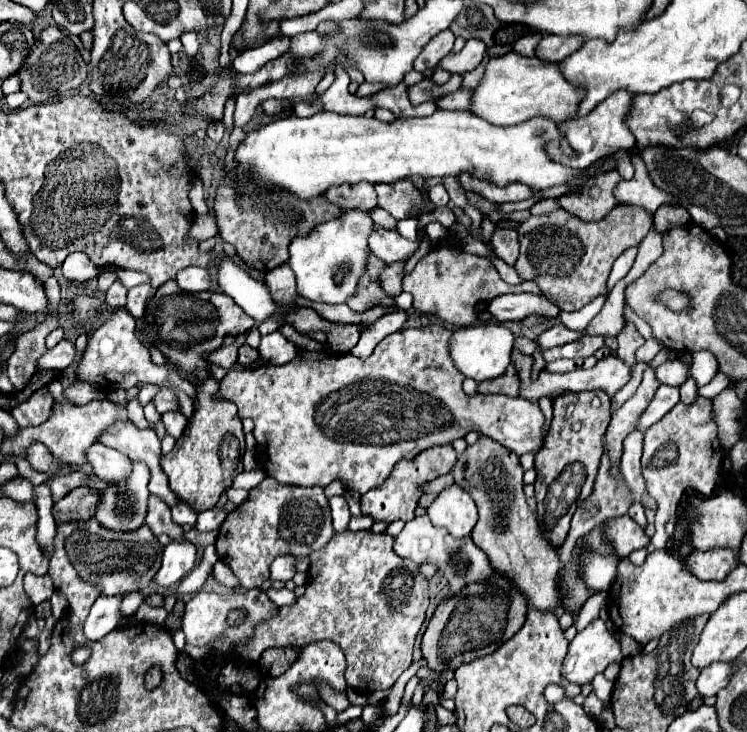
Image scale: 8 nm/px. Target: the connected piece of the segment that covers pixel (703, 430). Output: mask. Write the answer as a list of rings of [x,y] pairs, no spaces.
[[[699,396],[693,404],[677,402],[671,412],[667,412],[651,430],[645,432],[643,444],[643,478],[647,482],[647,492],[655,498],[655,536],[651,538],[655,548],[665,548],[669,542],[669,534],[665,532],[665,524],[677,516],[681,498],[685,490],[697,488],[699,494],[711,496],[713,488],[721,474],[721,464],[725,458],[725,450],[717,440],[717,426],[711,418],[711,400]]]

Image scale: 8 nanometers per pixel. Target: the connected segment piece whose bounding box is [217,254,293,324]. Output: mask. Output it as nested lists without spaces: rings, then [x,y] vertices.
[[[225,254],[217,266],[217,278],[221,290],[235,300],[237,306],[245,310],[257,324],[265,322],[273,314],[287,314],[293,306],[279,306],[269,298],[269,290],[265,282],[251,278],[245,270],[233,264],[233,260]]]

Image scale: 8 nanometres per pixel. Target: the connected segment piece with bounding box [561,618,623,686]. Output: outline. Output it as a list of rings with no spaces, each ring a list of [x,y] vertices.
[[[601,618],[593,620],[571,642],[563,660],[561,674],[575,684],[591,682],[597,672],[603,672],[611,662],[621,662],[623,652],[619,642],[607,630]]]

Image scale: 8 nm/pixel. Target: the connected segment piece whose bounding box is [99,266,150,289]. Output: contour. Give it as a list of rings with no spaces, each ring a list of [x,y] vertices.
[[[113,266],[99,267],[100,273],[103,273],[109,270],[111,272],[117,273],[118,278],[128,289],[140,284],[145,284],[150,282],[149,276],[145,273],[124,270],[124,269],[120,269]]]

